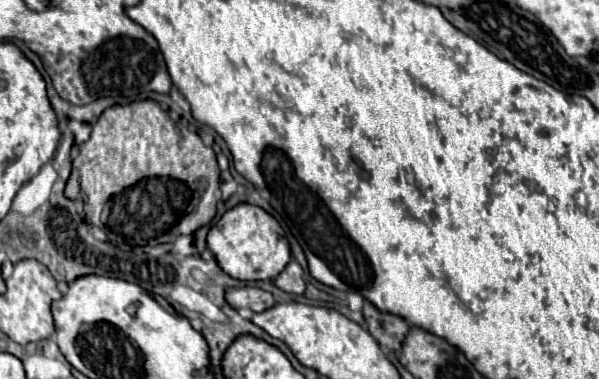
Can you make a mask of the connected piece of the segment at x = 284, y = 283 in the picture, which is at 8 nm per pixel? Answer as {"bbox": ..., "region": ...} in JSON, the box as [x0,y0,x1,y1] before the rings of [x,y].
{"bbox":[274,261,306,295],"region":[[[290,261],[286,269],[276,277],[274,281],[282,291],[294,293],[294,295],[304,295],[306,293],[306,283],[302,277],[302,267],[296,261]]]}

